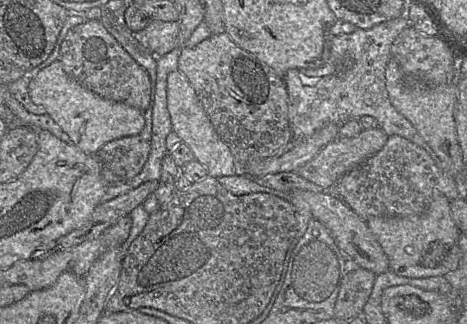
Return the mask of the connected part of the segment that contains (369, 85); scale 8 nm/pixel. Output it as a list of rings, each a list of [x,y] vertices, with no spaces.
[[[405,16],[380,23],[370,29],[356,29],[349,34],[329,35],[329,56],[317,68],[290,69],[282,77],[288,93],[288,118],[293,138],[307,137],[330,123],[343,123],[366,115],[374,117],[389,136],[398,135],[423,148],[437,167],[449,172],[449,167],[441,161],[430,145],[421,137],[411,122],[393,106],[389,99],[385,82],[385,69],[391,58],[391,47],[399,34],[409,26]]]

